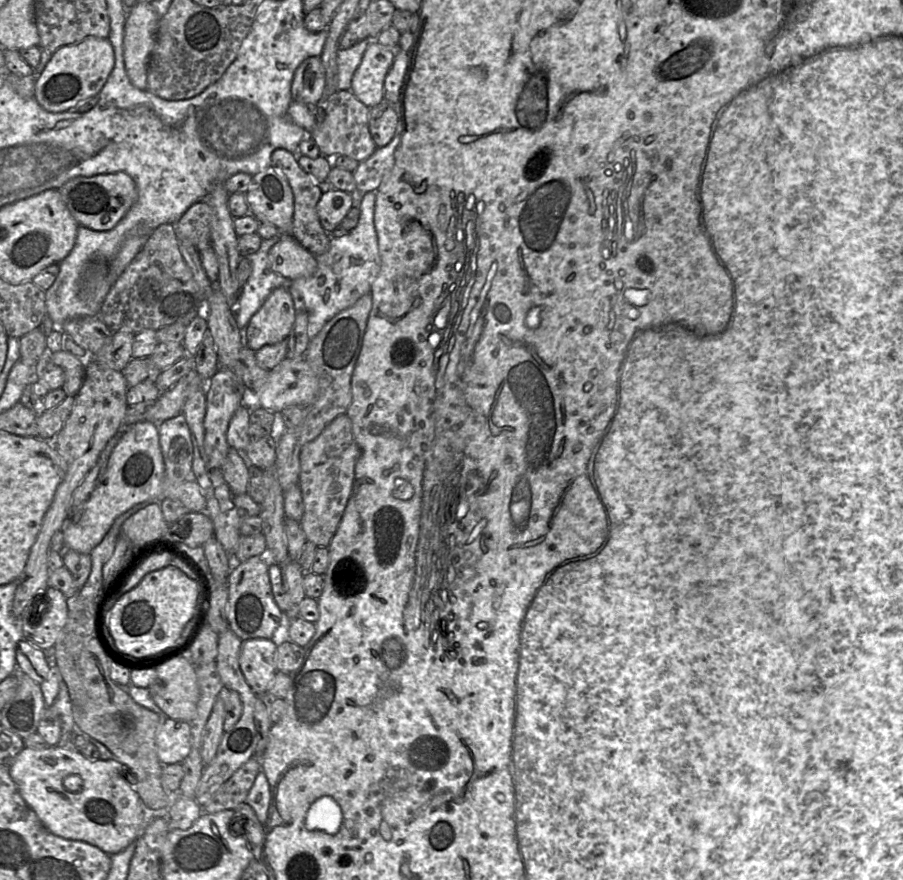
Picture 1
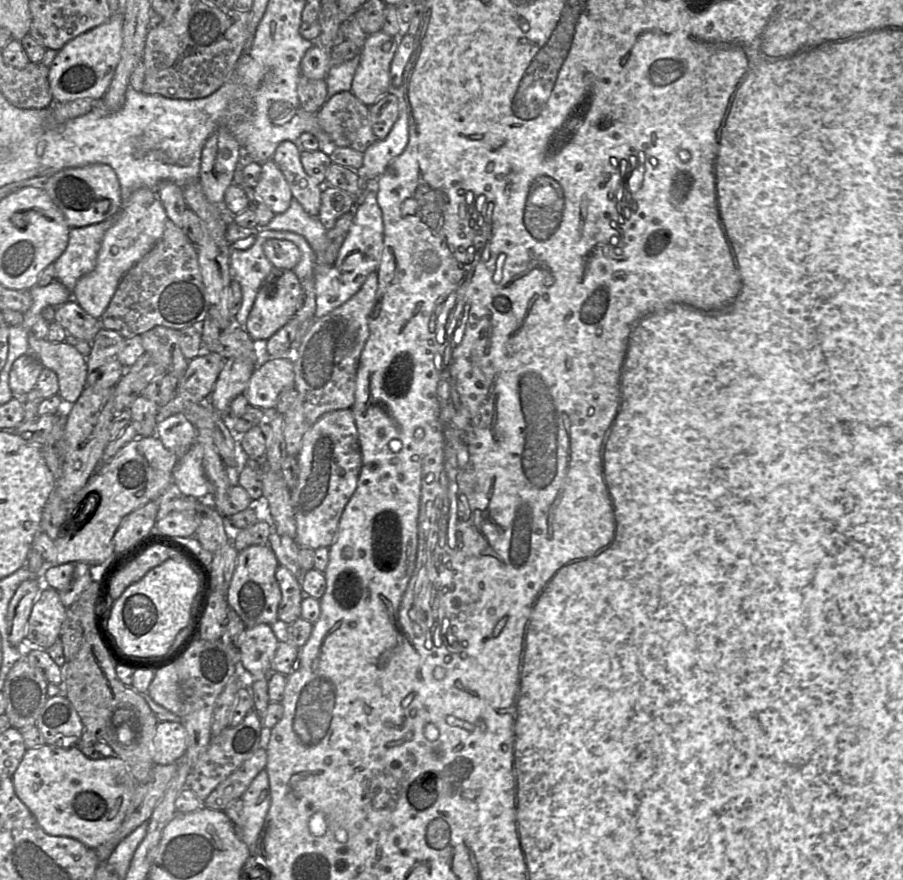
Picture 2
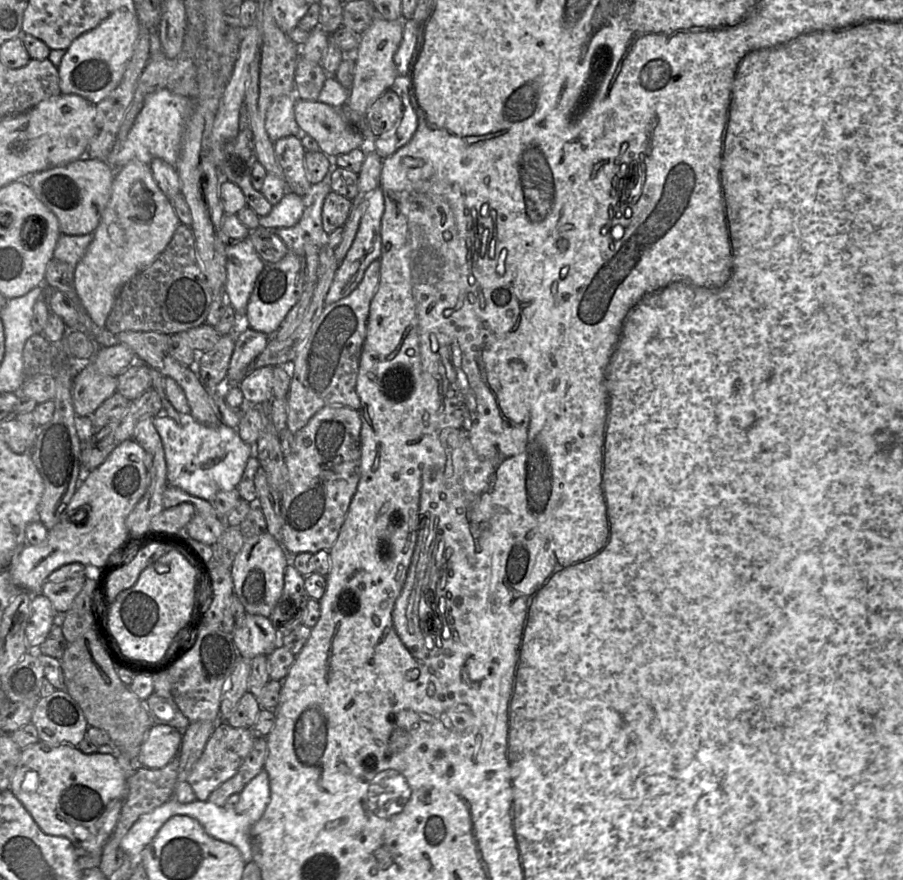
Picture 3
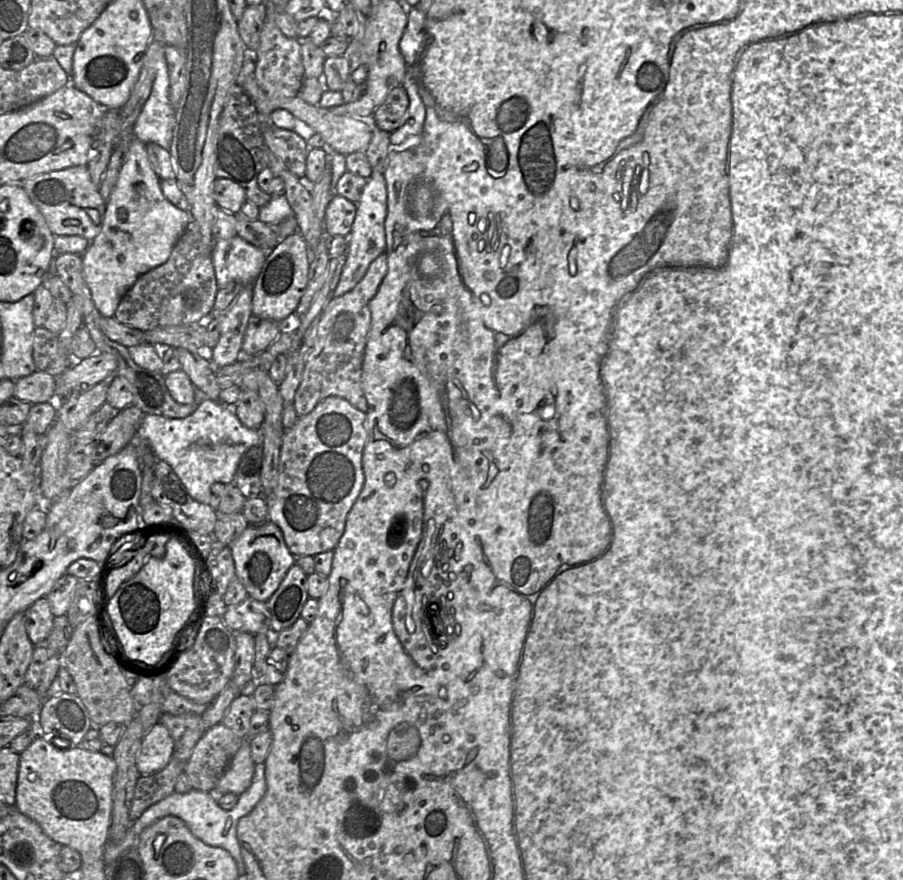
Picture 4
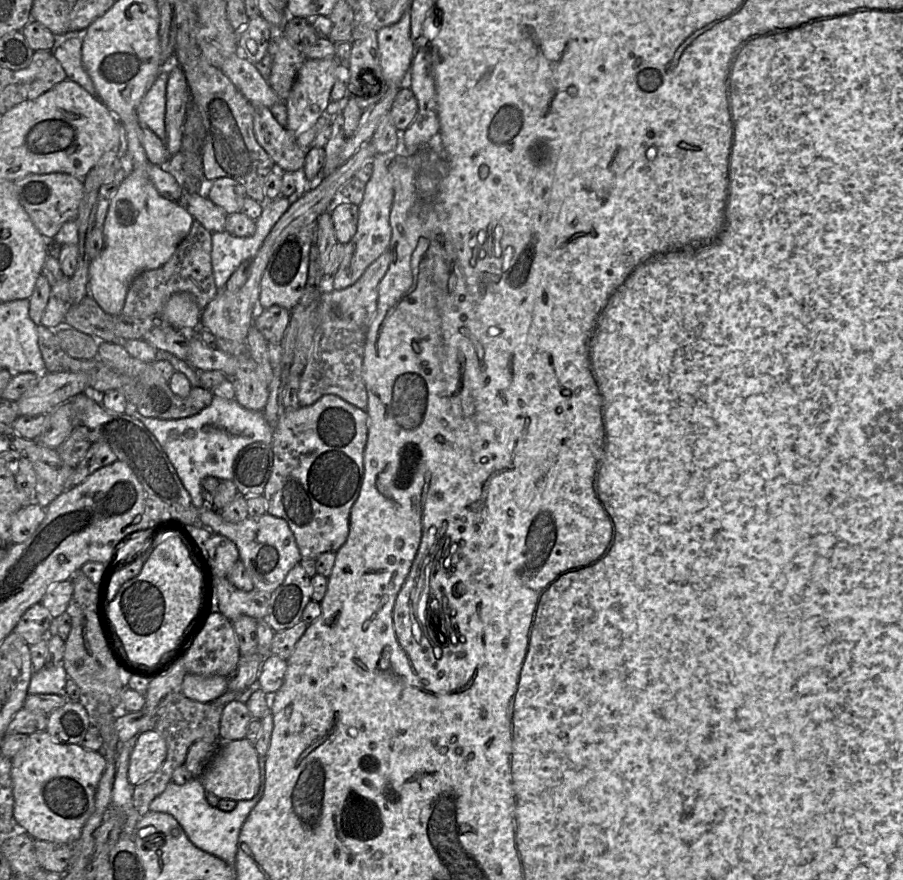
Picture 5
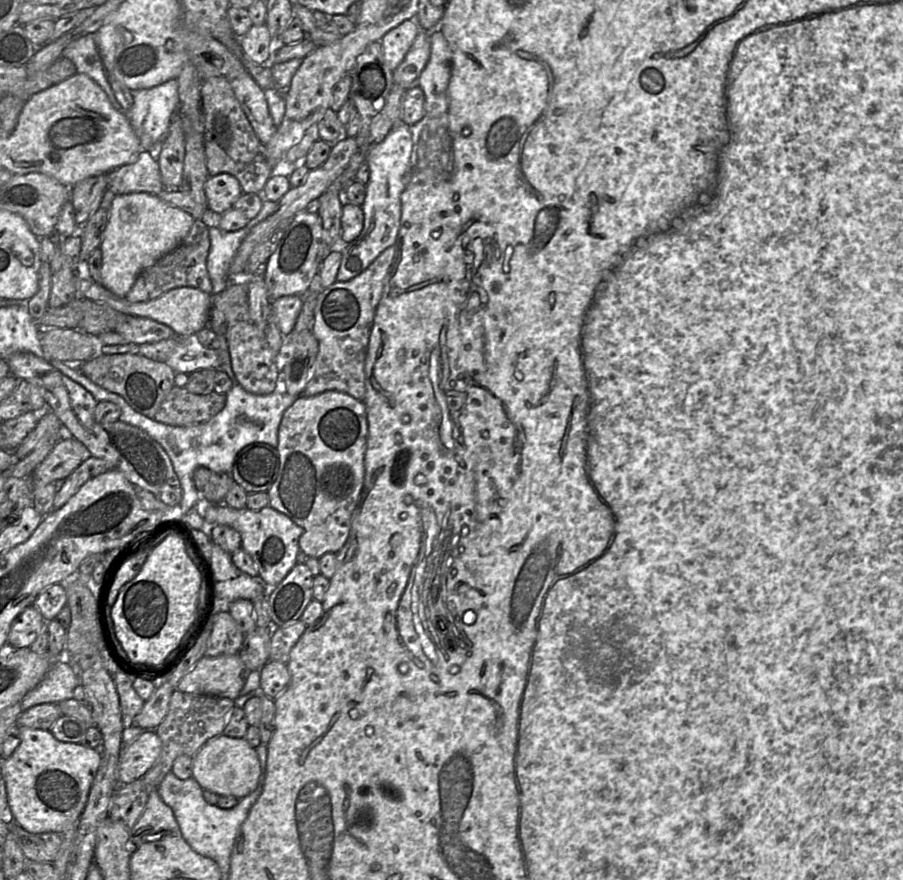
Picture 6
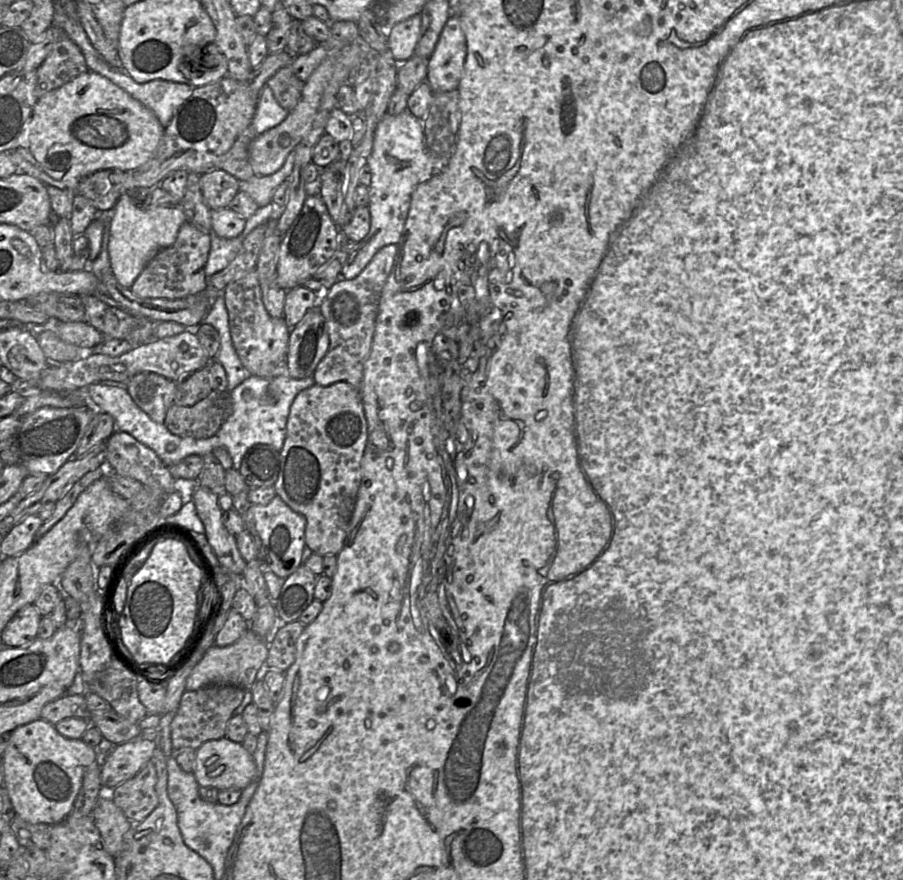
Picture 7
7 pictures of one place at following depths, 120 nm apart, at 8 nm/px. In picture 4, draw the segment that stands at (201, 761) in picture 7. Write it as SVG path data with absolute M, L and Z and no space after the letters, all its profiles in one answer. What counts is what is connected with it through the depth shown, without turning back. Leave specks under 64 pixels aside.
M244 739L241 747L233 756L229 766L220 777L216 787L224 794L242 794L251 785L255 763L251 757L251 747L248 739Z

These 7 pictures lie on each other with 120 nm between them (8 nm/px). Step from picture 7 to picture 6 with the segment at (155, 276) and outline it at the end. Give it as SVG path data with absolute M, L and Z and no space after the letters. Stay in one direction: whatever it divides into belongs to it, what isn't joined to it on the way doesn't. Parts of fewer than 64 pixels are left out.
M194 220L187 236L176 249L140 273L131 290L126 295L126 299L131 303L151 301L172 289L181 287L197 288L213 296L213 286L207 270L209 250L209 228L202 220Z

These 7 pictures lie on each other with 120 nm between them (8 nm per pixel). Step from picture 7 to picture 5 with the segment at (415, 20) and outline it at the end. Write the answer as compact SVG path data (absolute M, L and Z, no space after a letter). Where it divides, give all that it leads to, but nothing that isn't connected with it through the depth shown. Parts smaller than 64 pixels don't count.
M407 10L397 23L377 31L380 66L388 86L402 86L408 80L412 58L417 50L411 39L410 19L411 13Z

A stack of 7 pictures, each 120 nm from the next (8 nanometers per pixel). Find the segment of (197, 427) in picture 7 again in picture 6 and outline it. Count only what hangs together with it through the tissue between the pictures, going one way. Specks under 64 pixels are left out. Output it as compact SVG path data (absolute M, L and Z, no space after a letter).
M174 386L153 419L171 426L194 426L209 421L225 404L226 394L212 391L209 394L198 395Z

